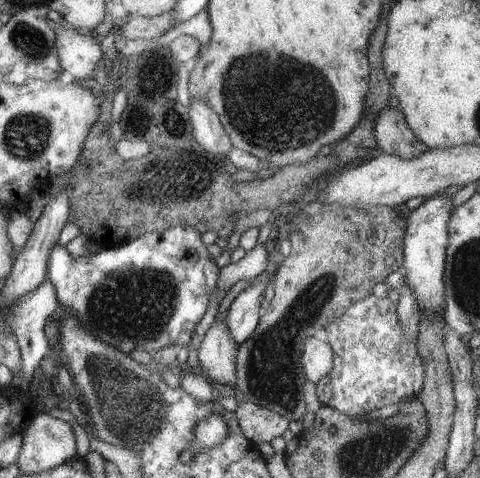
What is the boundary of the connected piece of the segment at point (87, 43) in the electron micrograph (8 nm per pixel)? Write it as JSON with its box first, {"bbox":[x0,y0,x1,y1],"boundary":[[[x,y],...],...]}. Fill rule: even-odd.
{"bbox":[53,25,106,85],"boundary":[[[53,25],[55,48],[62,71],[67,71],[75,82],[94,85],[93,72],[101,60],[106,60],[99,44],[91,36],[67,26]]]}

